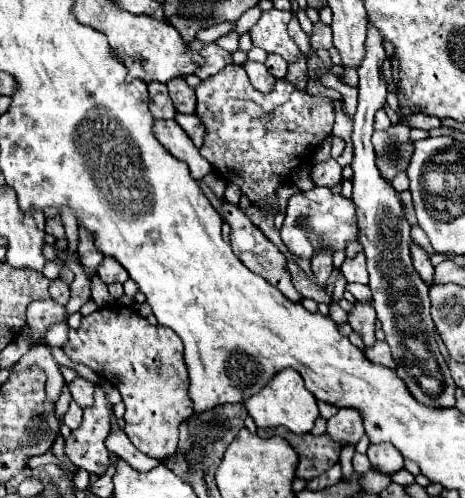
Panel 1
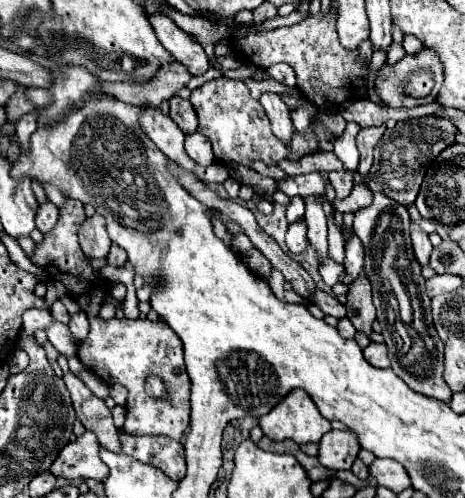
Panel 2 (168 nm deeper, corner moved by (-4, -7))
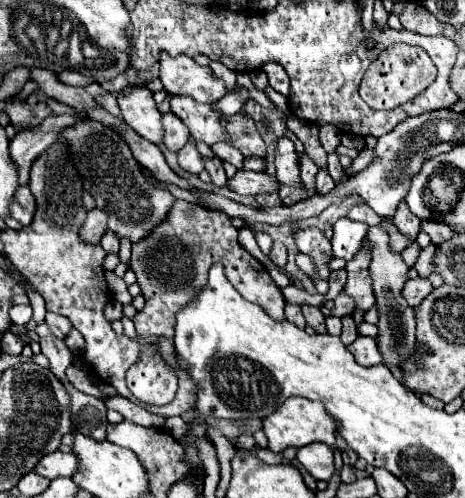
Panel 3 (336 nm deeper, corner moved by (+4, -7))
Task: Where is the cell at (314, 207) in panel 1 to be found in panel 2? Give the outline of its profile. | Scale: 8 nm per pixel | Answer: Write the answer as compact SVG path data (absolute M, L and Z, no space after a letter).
M300 219L300 221L296 221L296 223L292 223L290 227L288 227L288 233L286 233L286 247L288 247L288 251L290 253L302 253L304 249L306 249L306 223L304 223L304 219Z

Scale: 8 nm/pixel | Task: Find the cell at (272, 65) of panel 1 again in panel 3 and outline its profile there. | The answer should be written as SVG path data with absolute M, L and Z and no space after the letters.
M266 63L266 65L264 65L264 71L266 71L266 75L268 75L270 87L274 87L278 93L282 93L282 95L288 97L290 81L288 81L288 73L284 71L284 67L278 65L278 63Z

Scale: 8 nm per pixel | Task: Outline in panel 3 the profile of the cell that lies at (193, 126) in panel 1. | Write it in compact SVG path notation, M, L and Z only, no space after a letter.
M188 141L188 143L178 151L178 163L180 163L180 167L182 167L184 171L194 173L194 175L198 175L200 171L204 171L204 159L202 159L202 155L198 153L198 149L196 149L196 145L194 145L192 141Z

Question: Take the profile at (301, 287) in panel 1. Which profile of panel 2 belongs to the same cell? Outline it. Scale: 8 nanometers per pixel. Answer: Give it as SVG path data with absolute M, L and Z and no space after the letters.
M320 289L314 291L314 303L324 311L324 315L332 315L332 317L338 317L338 319L346 317L346 307L340 305L336 297L326 295L326 293L320 291Z

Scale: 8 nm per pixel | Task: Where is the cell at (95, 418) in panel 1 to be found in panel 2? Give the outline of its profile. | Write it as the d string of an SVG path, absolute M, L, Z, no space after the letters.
M86 431L84 435L80 435L60 451L60 455L50 467L50 473L54 477L62 477L68 481L88 479L88 477L104 481L108 475L108 467L102 463L98 451L100 443L96 435Z

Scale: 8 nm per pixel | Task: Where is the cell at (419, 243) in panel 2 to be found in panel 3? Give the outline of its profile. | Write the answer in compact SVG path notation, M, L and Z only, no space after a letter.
M400 203L396 215L392 217L392 223L396 225L396 229L398 229L404 237L408 237L408 239L412 239L412 241L418 237L418 231L420 231L420 225L422 225L422 221L408 211L408 205L406 205L406 203Z

